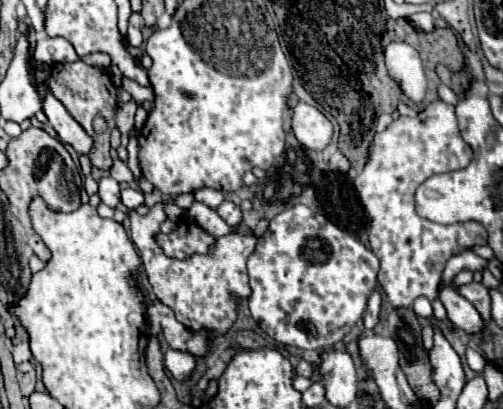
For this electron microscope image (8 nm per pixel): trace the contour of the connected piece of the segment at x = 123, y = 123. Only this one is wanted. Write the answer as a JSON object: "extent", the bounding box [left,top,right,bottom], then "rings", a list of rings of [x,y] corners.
{"extent":[115,101,137,161],"rings":[[[131,101],[131,103],[123,103],[117,107],[117,113],[115,113],[115,123],[117,123],[117,129],[121,131],[121,145],[117,149],[119,157],[125,161],[128,158],[127,143],[129,143],[129,133],[133,129],[133,117],[135,117],[135,111],[137,111],[137,103]]]}

